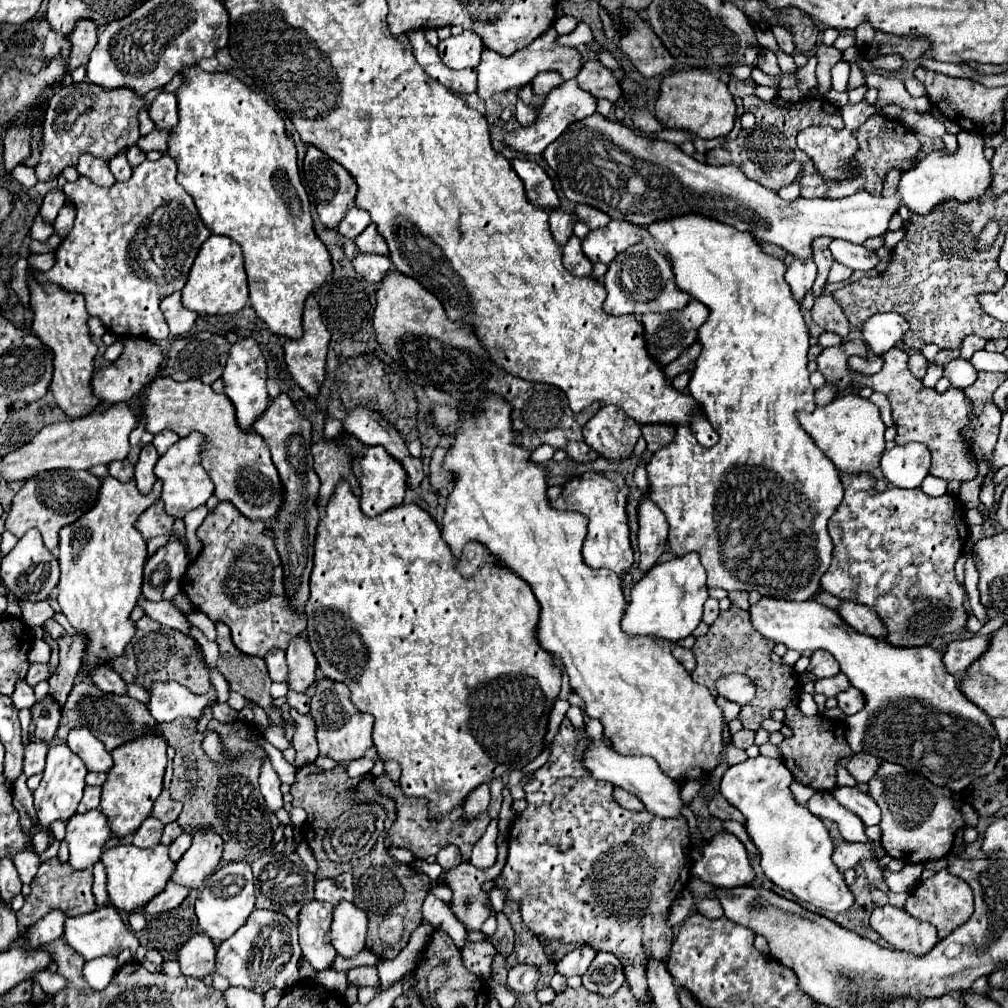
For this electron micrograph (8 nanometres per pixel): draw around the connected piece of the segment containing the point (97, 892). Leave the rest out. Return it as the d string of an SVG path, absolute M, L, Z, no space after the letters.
M96 862L94 864L94 896L96 896L96 906L108 904L108 892L106 892L106 872L104 864Z

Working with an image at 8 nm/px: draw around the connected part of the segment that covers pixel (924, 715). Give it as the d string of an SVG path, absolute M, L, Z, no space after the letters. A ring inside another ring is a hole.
M760 598L750 606L750 620L762 636L774 640L776 644L784 644L798 652L814 652L818 648L828 650L838 660L840 670L848 676L850 684L864 692L864 710L846 718L848 744L852 744L852 752L868 752L886 762L900 764L922 774L934 786L946 786L952 792L964 790L974 778L988 776L996 768L1002 756L996 730L990 718L976 704L964 698L956 678L942 664L942 652L934 648L892 648L872 636L854 632L836 610L830 610L814 600L794 602L782 598Z

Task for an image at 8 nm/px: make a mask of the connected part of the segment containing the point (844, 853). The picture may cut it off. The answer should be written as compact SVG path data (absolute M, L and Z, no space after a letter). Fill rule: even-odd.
M848 842L838 844L834 850L834 856L832 856L834 864L838 866L838 870L842 874L866 858L874 858L872 848L864 848L864 844L848 844Z

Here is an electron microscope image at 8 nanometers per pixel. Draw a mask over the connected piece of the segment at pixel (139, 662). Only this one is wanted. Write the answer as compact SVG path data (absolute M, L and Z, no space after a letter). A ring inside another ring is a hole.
M142 616L136 622L136 634L130 640L130 644L126 646L126 652L122 656L118 656L116 660L110 660L110 666L126 680L126 682L134 682L138 686L144 686L146 690L152 686L152 682L162 680L176 680L180 684L184 684L190 692L194 694L206 694L210 690L210 680L208 680L208 670L204 666L204 656L196 652L196 640L192 640L190 636L156 624L156 620L148 620L148 616ZM184 658L190 658L190 664L184 666Z

